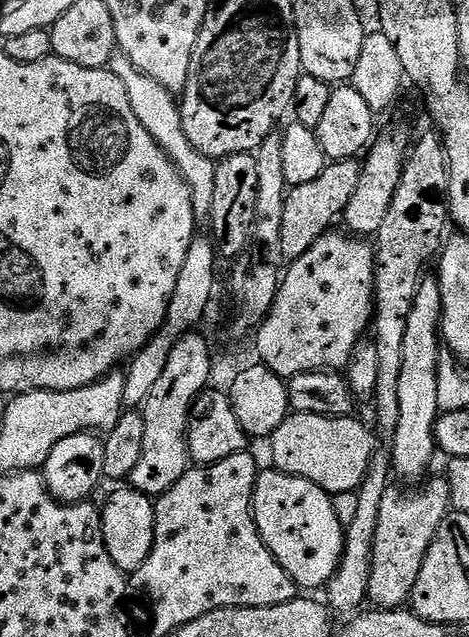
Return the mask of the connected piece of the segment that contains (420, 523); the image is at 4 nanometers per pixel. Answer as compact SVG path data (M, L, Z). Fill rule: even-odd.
M429 477L427 481L415 488L396 485L400 484L389 485L386 496L382 496L382 509L378 512L378 532L374 532L368 602L376 608L400 608L411 599L414 584L418 584L418 572L422 572L422 564L426 560L428 549L432 546L442 520L450 513L452 504L452 492L447 477Z

